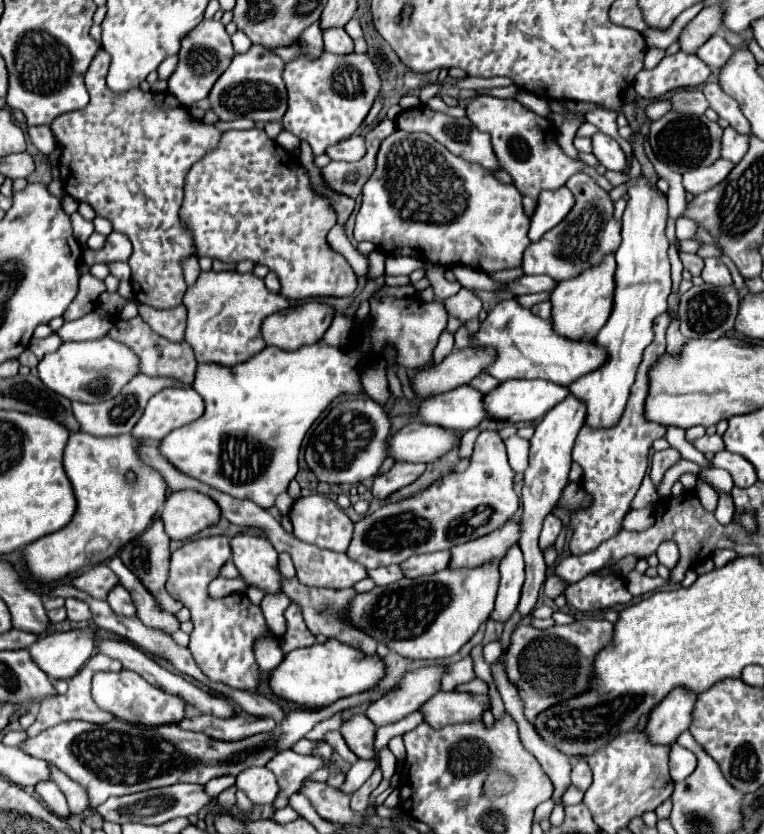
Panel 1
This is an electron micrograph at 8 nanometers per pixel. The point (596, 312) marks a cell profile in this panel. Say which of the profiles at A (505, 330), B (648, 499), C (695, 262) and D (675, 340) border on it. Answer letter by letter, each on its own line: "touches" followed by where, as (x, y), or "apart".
A: touches (565, 335)
B: apart
C: apart
D: apart

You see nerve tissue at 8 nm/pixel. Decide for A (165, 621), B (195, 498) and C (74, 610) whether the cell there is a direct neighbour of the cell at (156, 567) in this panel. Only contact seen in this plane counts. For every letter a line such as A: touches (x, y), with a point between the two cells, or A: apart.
A: touches (144, 586)
B: touches (164, 528)
C: apart

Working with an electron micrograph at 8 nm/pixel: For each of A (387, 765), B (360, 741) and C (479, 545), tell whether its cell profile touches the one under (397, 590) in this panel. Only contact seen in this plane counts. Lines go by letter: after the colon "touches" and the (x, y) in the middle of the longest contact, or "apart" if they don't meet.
A: apart
B: apart
C: touches (476, 566)

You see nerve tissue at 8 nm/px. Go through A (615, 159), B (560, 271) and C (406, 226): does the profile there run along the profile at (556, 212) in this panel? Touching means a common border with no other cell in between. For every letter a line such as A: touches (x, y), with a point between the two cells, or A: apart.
A: apart
B: touches (564, 218)
C: touches (528, 230)

